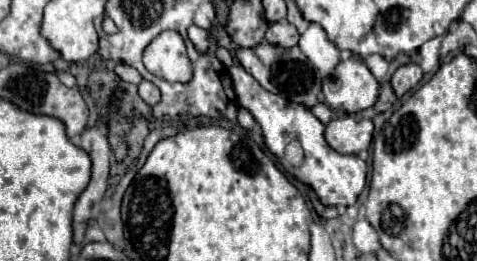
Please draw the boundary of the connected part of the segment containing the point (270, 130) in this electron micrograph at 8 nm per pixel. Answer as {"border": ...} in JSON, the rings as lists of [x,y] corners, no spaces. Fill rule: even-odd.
{"border":[[[241,65],[229,67],[229,75],[233,81],[233,89],[235,89],[239,105],[245,107],[255,117],[255,121],[261,125],[267,149],[283,163],[283,167],[293,177],[297,177],[301,183],[309,185],[319,195],[323,205],[327,205],[327,207],[355,205],[359,193],[365,187],[365,179],[367,179],[365,161],[361,161],[357,155],[341,155],[341,153],[333,151],[323,137],[323,123],[309,109],[305,109],[303,105],[289,101],[281,95],[269,93],[267,89],[261,89],[261,85],[255,81],[255,77],[249,75]],[[293,139],[297,139],[305,151],[305,161],[301,167],[293,167],[285,159],[285,147]]]}

